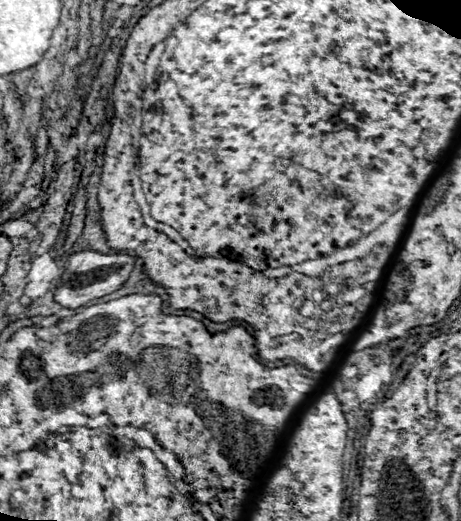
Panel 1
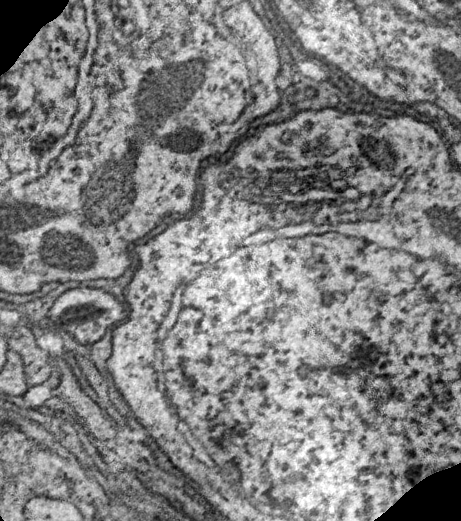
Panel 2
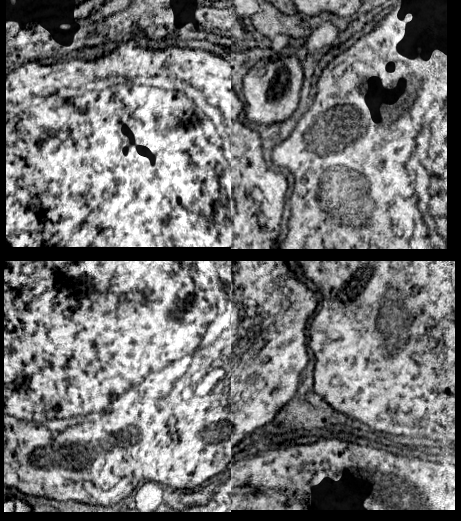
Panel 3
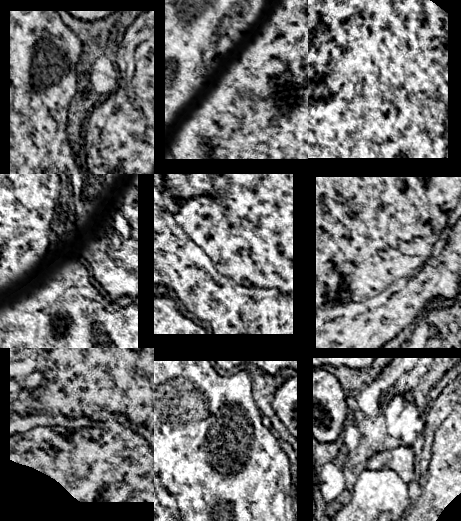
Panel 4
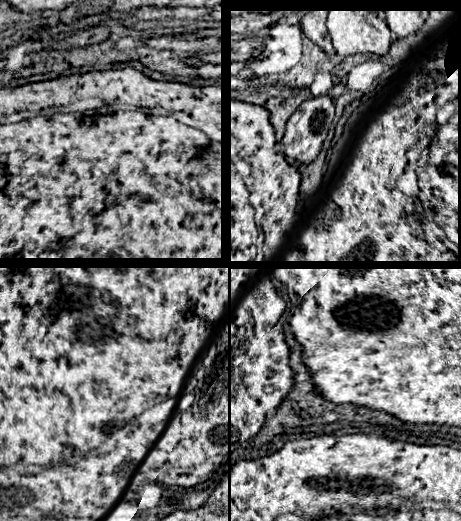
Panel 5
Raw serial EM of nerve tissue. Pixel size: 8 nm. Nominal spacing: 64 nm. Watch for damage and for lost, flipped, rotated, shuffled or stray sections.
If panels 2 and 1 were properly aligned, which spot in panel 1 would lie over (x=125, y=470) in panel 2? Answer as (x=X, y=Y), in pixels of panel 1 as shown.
(x=61, y=120)

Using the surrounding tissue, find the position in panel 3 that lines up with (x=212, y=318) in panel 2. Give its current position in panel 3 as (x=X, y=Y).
(x=196, y=187)

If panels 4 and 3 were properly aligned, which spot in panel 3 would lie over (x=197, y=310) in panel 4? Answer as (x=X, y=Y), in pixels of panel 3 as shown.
(x=278, y=213)

